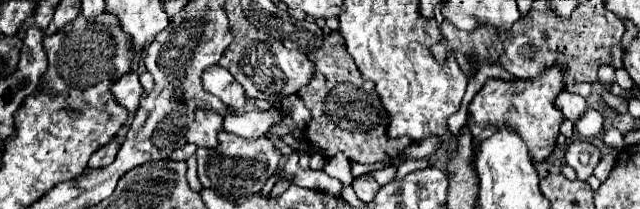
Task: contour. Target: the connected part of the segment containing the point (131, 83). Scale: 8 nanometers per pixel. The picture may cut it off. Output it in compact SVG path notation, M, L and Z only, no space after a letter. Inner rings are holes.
M130 71L130 73L122 75L118 81L114 81L114 87L110 87L110 91L116 97L116 101L132 113L136 111L140 97L146 95L138 81L138 75L134 71Z

